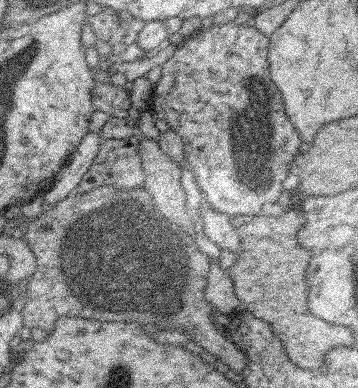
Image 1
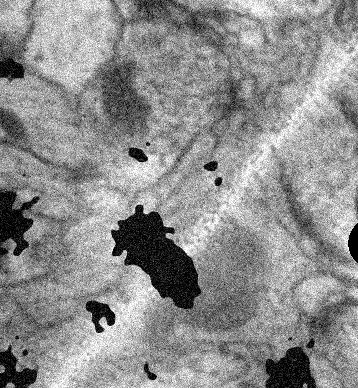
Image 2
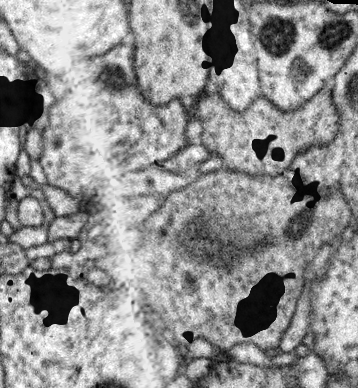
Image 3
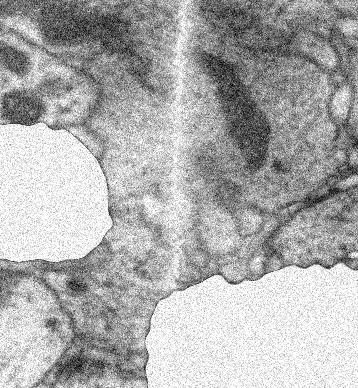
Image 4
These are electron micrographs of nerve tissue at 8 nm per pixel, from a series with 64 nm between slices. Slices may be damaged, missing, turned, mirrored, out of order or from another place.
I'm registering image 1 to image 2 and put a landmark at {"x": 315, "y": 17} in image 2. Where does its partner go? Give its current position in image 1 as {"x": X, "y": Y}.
{"x": 89, "y": 1}

